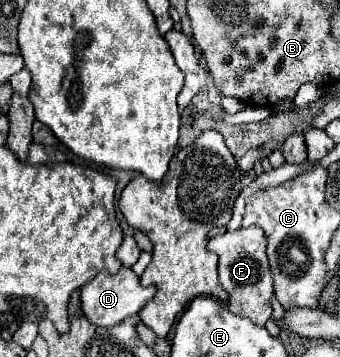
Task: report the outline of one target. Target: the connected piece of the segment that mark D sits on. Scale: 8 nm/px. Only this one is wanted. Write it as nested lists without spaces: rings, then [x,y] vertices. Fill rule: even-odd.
[[[121,268],[115,276],[109,276],[103,270],[87,286],[81,288],[81,308],[83,308],[83,314],[87,316],[87,320],[91,324],[101,326],[101,328],[113,328],[119,322],[123,322],[125,318],[139,314],[139,310],[149,300],[153,300],[155,294],[157,294],[157,288],[155,286],[143,288],[139,284],[139,278],[133,274],[131,268]]]

